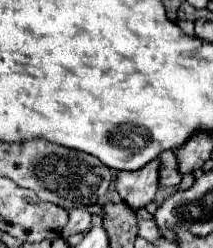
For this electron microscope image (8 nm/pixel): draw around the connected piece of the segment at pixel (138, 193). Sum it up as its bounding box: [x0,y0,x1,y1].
[117,159,159,209]

